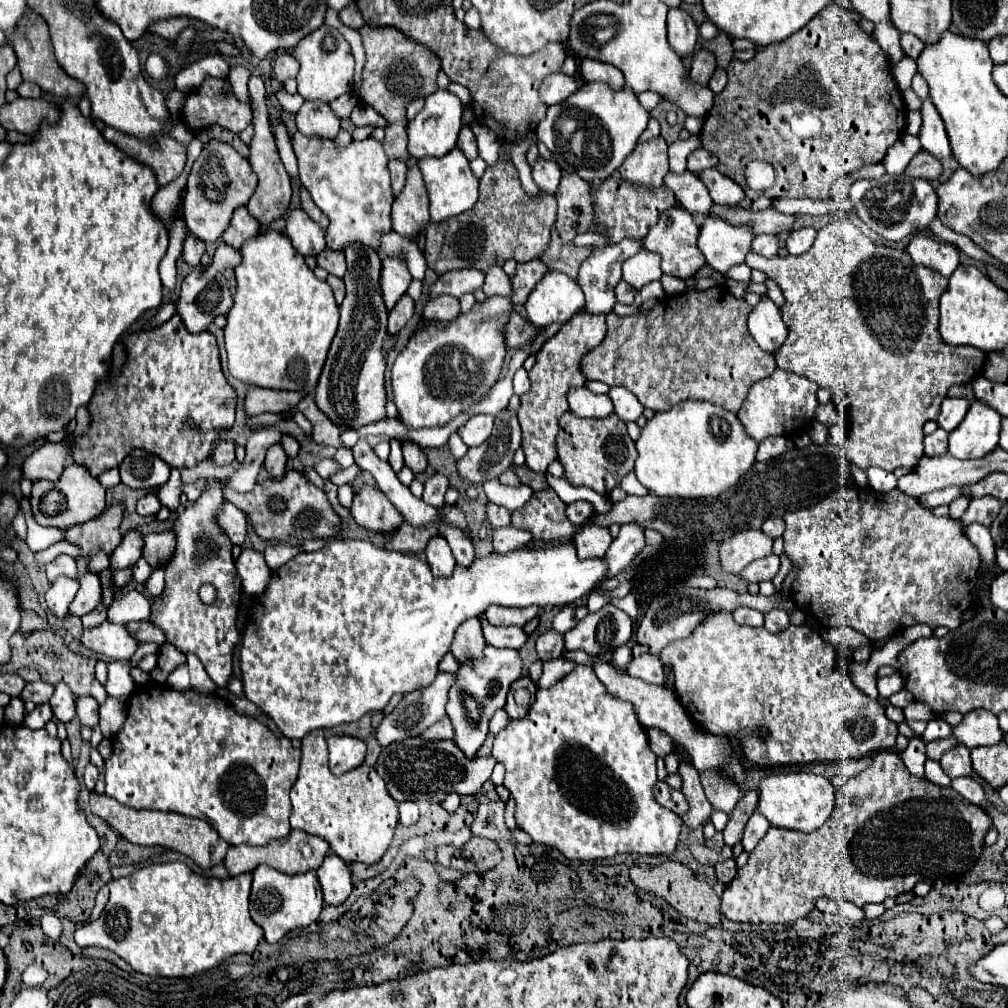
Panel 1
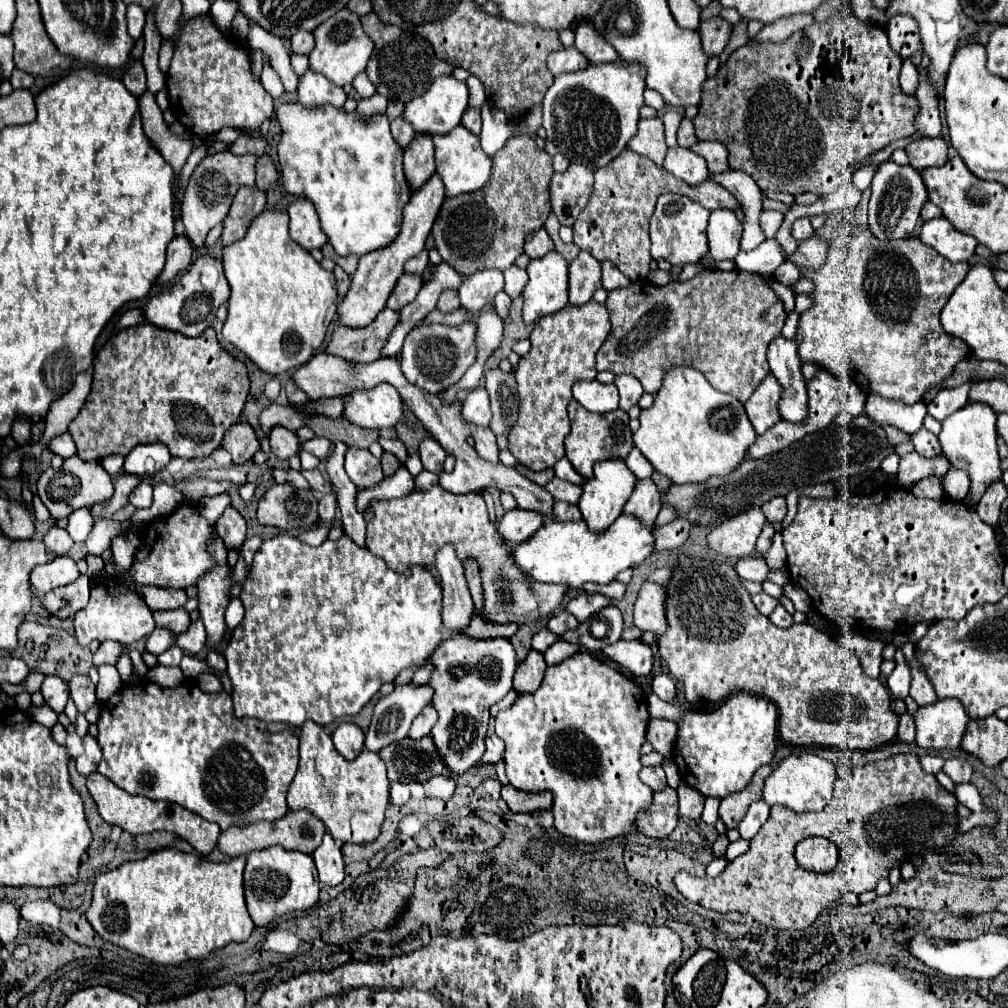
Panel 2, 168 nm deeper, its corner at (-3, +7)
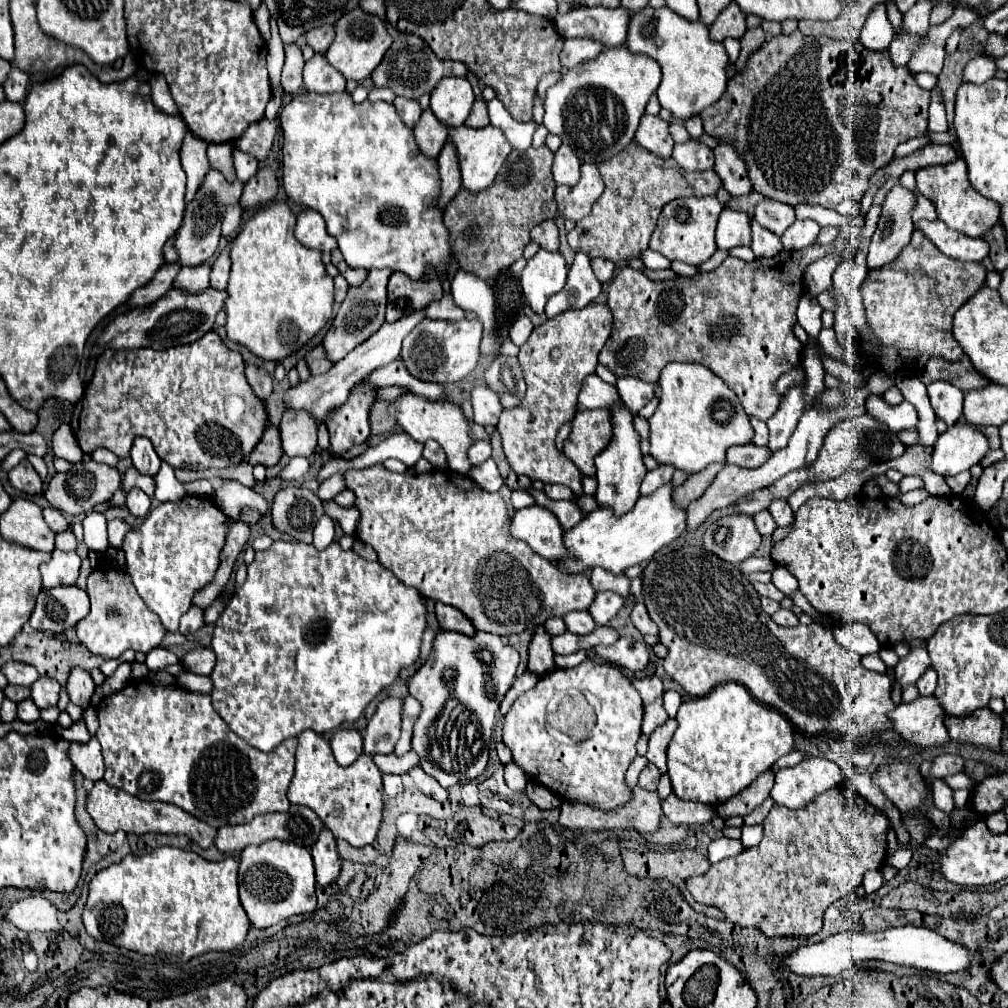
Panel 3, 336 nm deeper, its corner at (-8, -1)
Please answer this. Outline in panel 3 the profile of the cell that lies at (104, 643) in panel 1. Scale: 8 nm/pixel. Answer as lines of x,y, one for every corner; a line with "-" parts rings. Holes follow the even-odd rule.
106,567
106,569
92,569
86,581
86,593
90,597
92,609
90,613
78,621
76,631
80,643
84,643
94,655
102,655
104,659
112,659
122,655
126,649
148,653
150,649
158,647
166,629
162,627
158,615
146,609
146,603
136,593
130,577
120,567

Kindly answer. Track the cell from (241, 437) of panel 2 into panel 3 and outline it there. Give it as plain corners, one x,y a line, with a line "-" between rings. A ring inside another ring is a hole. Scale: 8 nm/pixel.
268,427
264,431
262,441
256,445
256,449
250,455
250,463
262,463
266,467
272,467
280,461
282,457
282,445
280,445
280,435
278,435
278,427

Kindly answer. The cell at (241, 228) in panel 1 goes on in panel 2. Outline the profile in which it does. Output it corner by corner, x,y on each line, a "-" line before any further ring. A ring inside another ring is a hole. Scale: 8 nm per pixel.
241,187
241,191
237,191
235,195
229,215
223,221
225,225
221,235
223,245
243,239
245,231
249,229
249,223
253,223
253,219
261,211
265,211
265,193
259,191
257,187

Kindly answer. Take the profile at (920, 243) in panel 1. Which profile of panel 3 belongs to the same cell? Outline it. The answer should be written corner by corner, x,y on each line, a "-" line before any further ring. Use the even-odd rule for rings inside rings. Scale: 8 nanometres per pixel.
920,219
916,227
920,227
924,235
948,257
954,257
960,261
982,261
988,255
988,243
984,239
962,235
960,231
946,227
938,219
936,221

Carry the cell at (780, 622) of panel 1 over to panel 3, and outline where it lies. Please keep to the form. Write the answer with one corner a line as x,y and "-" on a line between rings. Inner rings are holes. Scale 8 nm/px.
778,609
772,619
778,623
778,625
786,625
786,627
794,627
798,625
798,615
794,615
790,609

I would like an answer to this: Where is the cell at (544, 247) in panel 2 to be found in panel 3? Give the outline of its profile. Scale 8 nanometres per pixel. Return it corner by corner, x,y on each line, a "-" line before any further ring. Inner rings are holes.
546,219
532,229
532,241
548,251
558,251
558,227
554,219

